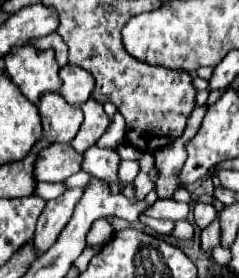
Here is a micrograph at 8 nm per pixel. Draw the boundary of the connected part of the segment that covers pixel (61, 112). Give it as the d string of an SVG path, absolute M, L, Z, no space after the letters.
M46 93L38 103L38 111L50 143L70 143L84 121L80 107L68 105L58 93Z

